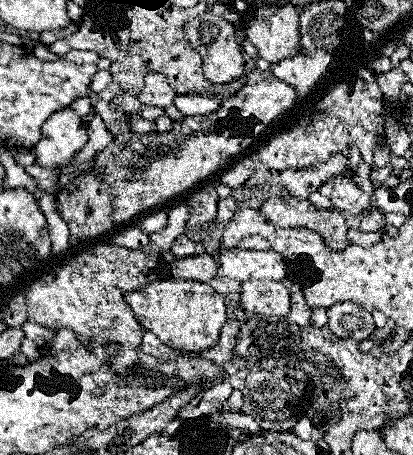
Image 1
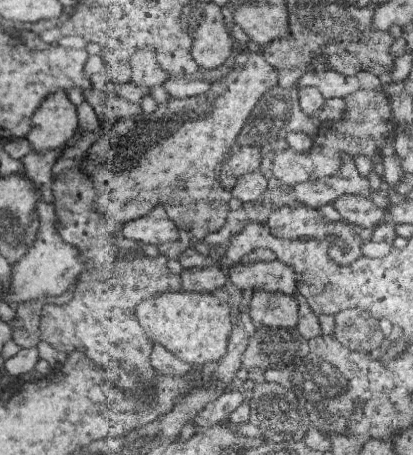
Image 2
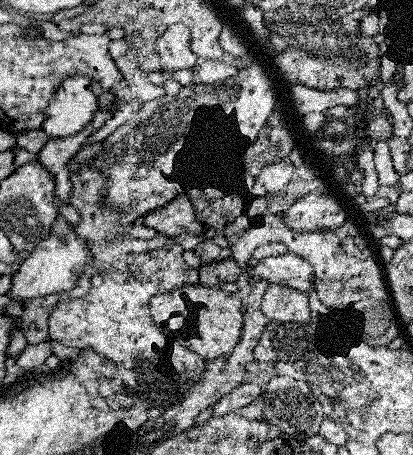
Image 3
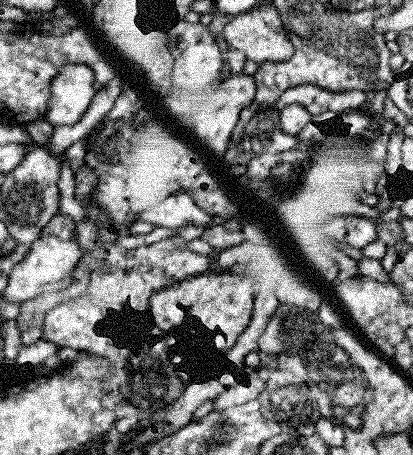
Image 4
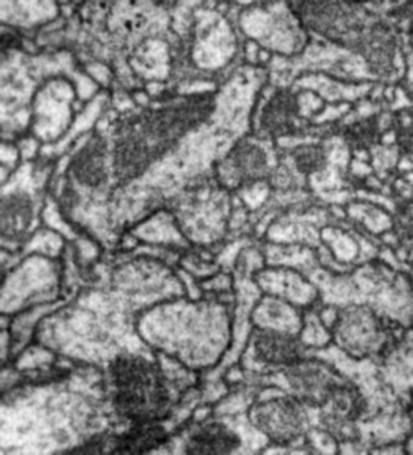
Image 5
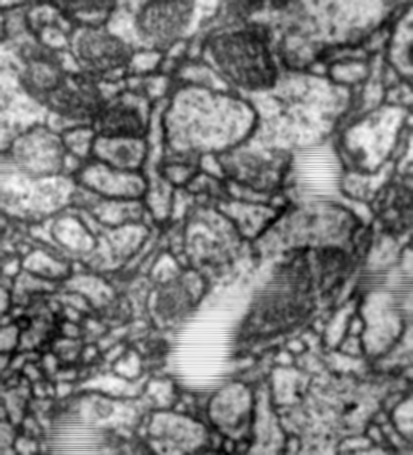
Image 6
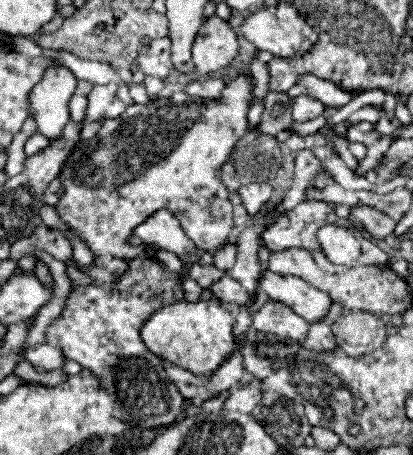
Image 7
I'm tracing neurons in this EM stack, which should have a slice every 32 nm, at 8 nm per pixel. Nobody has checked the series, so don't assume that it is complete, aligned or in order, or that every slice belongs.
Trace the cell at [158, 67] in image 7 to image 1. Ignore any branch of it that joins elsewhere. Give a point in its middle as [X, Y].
[157, 94]

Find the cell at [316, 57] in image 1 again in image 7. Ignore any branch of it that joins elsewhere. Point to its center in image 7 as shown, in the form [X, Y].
[360, 46]

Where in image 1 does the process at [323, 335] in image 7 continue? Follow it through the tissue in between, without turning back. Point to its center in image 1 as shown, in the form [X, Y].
[300, 313]

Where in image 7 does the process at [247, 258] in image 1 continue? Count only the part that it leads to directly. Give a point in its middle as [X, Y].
[310, 304]

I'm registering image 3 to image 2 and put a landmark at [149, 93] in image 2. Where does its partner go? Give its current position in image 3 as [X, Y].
[176, 77]

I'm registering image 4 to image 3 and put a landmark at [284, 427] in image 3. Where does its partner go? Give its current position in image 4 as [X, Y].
[280, 424]

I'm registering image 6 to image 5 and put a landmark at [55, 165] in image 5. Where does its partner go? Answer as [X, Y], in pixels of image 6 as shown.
[367, 263]

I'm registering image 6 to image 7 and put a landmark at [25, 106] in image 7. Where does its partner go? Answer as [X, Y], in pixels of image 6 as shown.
[406, 316]

